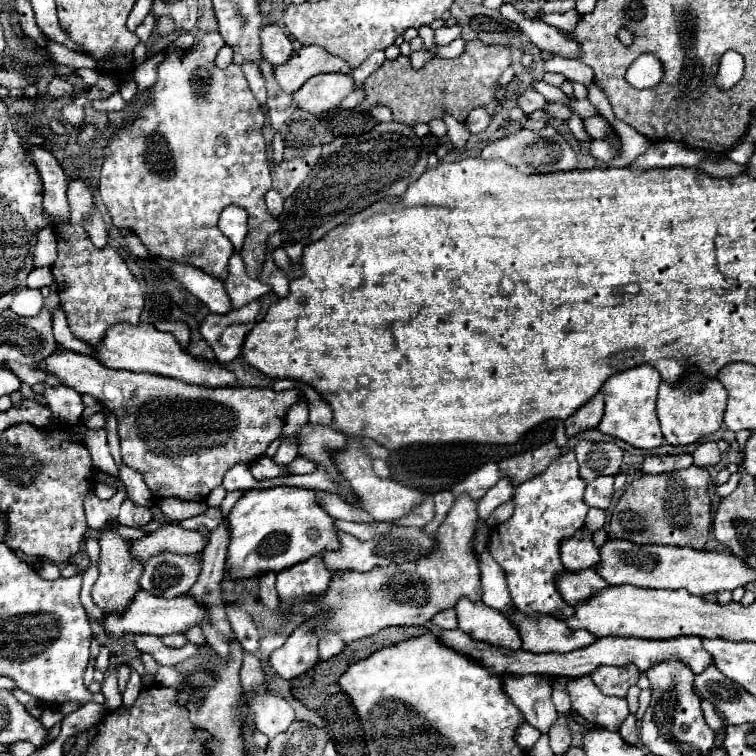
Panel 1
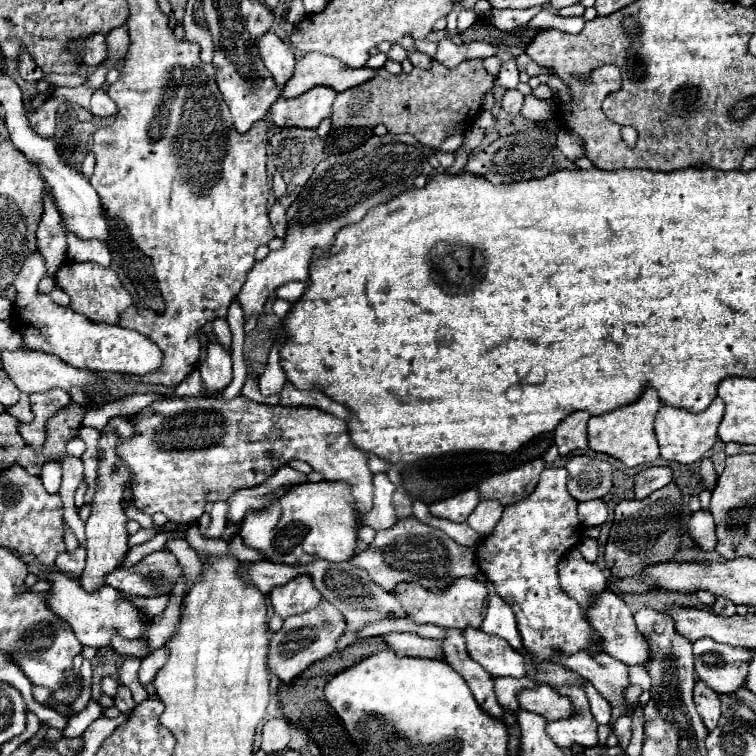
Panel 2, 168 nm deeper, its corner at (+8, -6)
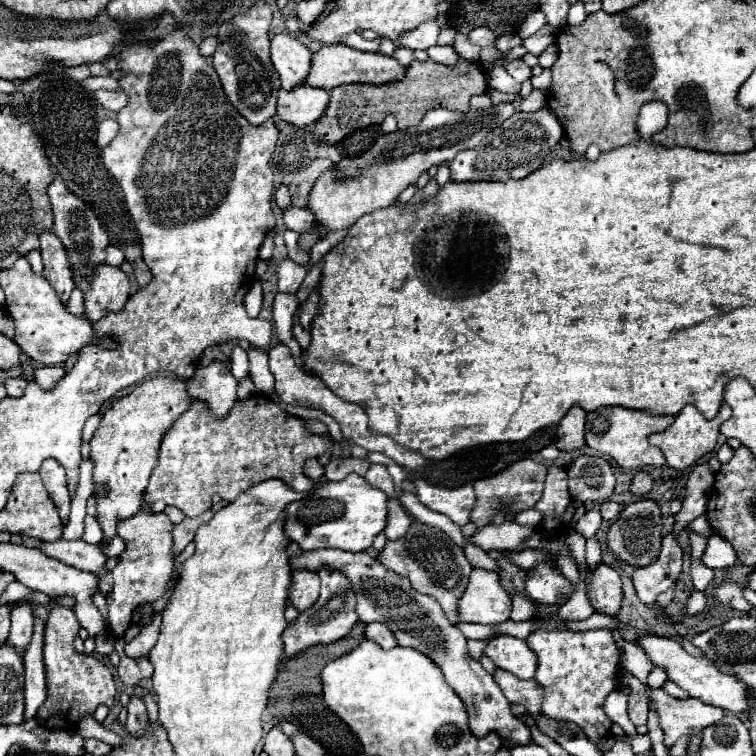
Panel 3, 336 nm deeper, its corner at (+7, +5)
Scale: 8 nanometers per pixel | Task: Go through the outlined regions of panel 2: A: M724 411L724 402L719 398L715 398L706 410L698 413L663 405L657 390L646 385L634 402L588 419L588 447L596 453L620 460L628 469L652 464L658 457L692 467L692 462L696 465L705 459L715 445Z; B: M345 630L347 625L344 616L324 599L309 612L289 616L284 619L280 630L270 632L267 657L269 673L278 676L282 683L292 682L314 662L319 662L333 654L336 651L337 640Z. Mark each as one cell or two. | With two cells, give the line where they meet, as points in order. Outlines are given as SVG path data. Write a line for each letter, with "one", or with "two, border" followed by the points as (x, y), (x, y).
A: two, border (662, 404), (655, 413), (652, 425), (659, 456)
B: one

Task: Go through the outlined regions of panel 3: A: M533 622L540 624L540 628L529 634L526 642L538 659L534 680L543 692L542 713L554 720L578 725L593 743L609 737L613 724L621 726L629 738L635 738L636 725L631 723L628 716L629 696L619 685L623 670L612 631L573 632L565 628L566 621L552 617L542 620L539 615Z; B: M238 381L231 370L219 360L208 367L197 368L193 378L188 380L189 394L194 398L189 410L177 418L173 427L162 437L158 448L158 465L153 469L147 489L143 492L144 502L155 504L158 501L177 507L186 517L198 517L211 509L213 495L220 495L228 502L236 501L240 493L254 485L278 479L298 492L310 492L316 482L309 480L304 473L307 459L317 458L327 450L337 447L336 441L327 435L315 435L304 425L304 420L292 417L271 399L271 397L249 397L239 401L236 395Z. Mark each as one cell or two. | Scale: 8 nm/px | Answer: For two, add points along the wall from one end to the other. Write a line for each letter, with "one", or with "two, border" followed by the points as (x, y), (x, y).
A: two, border (619, 688), (614, 689), (604, 699), (603, 704), (604, 712), (614, 723)
B: two, border (194, 399), (200, 400), (216, 418), (223, 417), (230, 411), (237, 399)

